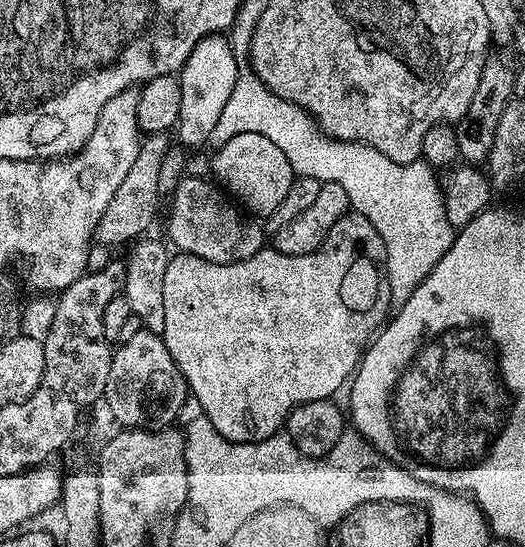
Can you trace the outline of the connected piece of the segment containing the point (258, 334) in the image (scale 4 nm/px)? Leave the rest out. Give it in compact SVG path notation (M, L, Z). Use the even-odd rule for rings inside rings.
M349 210L347 215L343 215L334 225L334 229L330 229L330 233L326 233L326 241L322 241L322 245L318 245L318 249L314 249L314 253L306 253L305 255L287 255L286 253L278 253L271 249L260 250L252 257L246 260L238 261L232 264L215 264L214 261L203 260L202 257L187 254L176 253L169 258L166 265L166 281L162 281L162 289L164 290L164 306L166 308L166 325L164 326L163 341L166 349L170 349L170 357L174 357L174 361L178 365L178 369L182 373L182 377L188 382L188 390L191 398L196 399L199 410L210 421L210 425L214 425L214 429L218 429L218 433L222 433L222 437L226 437L232 443L257 443L266 437L277 434L288 422L288 412L293 411L298 405L302 405L306 401L314 401L315 399L332 399L335 391L340 386L347 384L352 376L356 373L356 367L360 363L364 352L368 350L368 344L372 342L374 336L385 326L386 320L389 318L390 310L393 306L390 297L390 285L388 284L388 266L385 265L386 249L382 245L382 237L378 237L378 229L374 229L374 225L370 225L370 221L365 215L360 215L356 211Z

